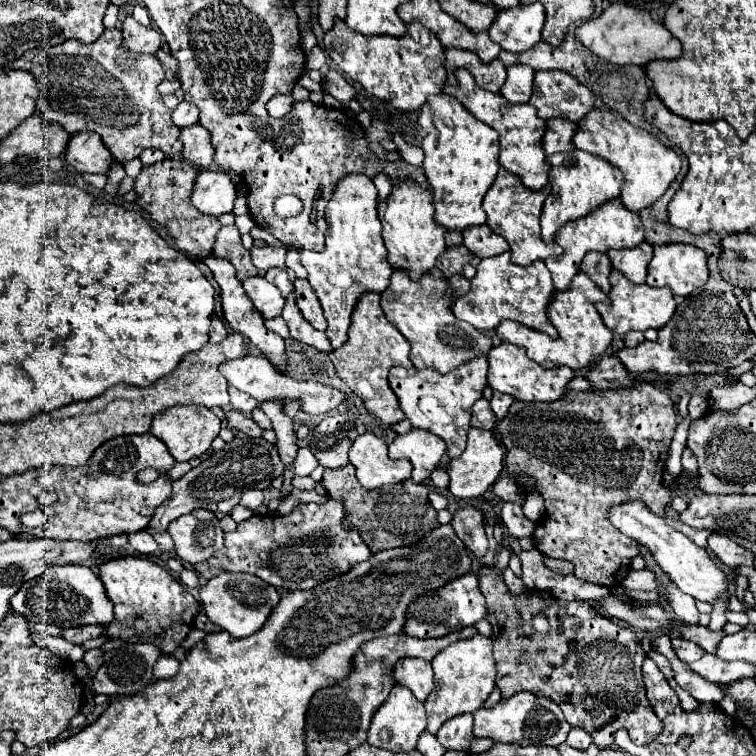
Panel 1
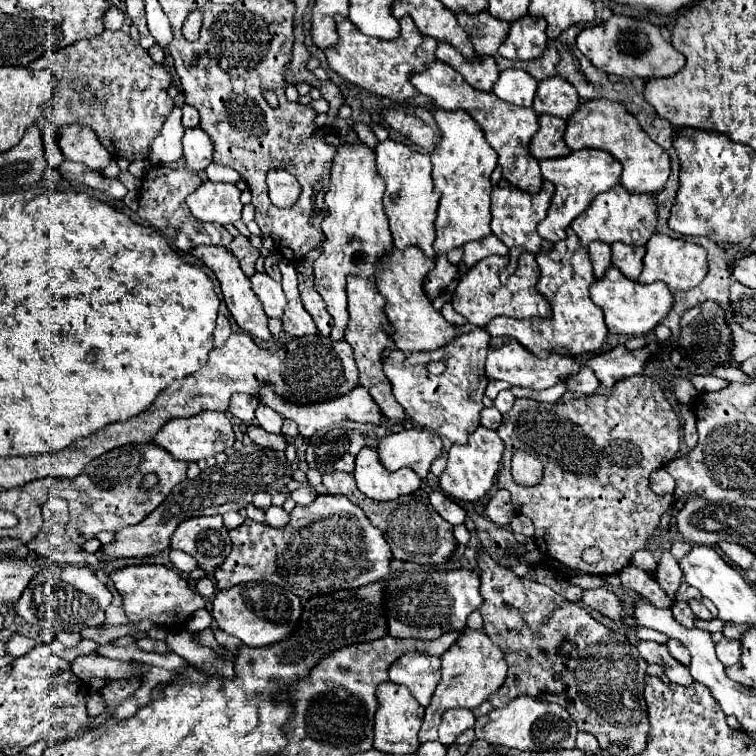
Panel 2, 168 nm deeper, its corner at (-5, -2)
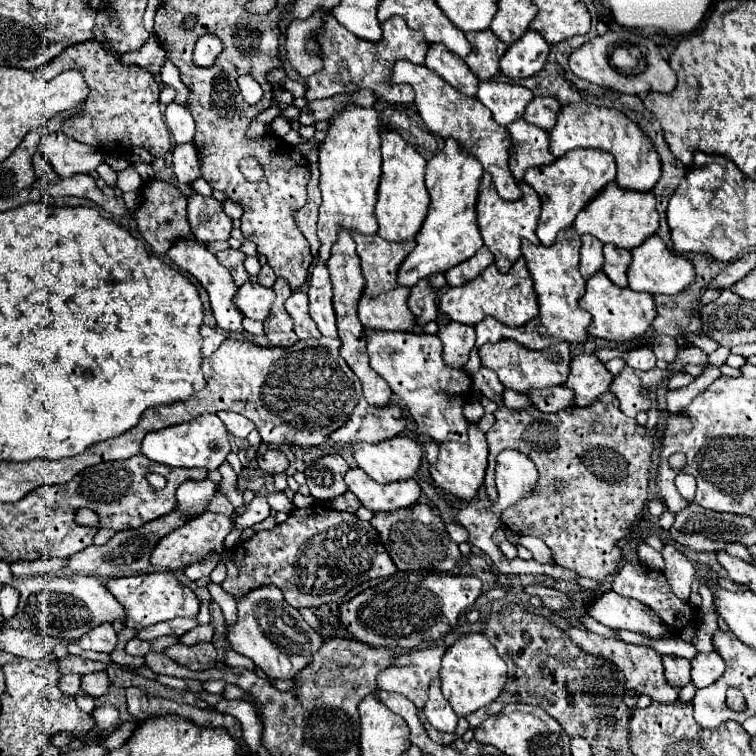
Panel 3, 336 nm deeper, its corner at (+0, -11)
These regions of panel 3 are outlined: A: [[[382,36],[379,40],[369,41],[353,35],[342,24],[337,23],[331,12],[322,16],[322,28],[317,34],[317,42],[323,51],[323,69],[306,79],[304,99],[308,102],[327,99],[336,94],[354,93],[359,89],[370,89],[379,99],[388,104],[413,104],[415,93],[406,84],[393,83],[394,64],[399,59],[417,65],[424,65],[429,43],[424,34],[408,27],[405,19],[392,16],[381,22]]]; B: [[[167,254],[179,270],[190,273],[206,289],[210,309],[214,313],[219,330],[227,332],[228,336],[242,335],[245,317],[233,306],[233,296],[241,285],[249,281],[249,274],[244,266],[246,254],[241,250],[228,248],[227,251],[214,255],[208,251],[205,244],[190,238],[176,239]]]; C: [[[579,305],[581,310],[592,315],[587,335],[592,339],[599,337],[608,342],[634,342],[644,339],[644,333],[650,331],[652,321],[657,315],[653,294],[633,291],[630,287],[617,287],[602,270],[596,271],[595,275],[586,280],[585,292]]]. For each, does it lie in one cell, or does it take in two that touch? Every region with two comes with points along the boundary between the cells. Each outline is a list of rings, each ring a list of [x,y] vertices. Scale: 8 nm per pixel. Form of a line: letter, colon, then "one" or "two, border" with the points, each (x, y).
A: one
B: two, border (215, 255), (228, 271), (238, 287)
C: one

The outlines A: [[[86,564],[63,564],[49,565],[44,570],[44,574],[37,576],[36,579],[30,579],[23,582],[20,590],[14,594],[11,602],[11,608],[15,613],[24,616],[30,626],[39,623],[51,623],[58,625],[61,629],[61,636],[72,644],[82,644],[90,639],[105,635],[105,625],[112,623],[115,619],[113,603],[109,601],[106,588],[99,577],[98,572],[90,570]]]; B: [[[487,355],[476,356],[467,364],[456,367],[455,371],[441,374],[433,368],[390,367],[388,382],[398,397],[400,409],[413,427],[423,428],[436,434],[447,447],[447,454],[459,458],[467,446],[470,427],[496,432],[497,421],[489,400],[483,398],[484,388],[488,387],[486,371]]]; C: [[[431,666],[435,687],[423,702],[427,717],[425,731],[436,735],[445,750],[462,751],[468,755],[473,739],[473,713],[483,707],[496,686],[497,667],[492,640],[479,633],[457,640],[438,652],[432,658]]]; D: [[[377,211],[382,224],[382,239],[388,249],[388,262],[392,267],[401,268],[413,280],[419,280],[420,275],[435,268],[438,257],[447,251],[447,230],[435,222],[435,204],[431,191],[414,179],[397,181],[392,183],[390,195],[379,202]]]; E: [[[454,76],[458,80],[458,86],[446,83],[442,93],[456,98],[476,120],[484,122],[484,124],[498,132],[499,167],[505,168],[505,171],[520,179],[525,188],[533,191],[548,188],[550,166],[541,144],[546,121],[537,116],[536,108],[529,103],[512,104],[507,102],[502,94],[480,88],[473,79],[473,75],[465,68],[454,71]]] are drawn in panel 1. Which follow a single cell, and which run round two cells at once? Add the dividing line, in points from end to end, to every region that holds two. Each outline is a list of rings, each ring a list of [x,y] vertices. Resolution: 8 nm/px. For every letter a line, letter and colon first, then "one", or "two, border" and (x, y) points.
A: two, border (104, 625), (99, 623), (78, 625), (67, 627), (62, 631)
B: two, border (482, 397), (471, 407), (471, 426)
C: two, border (472, 713), (463, 712), (454, 715), (435, 732), (436, 734)
D: one
E: one

